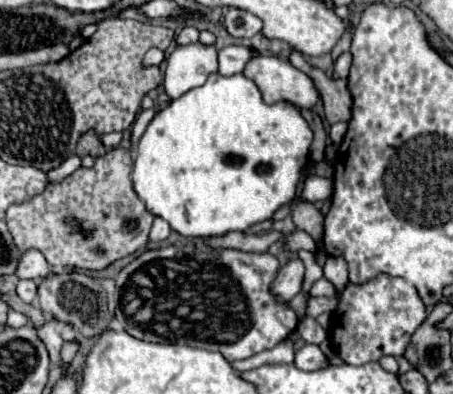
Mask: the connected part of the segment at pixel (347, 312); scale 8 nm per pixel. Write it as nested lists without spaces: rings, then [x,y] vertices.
[[[380,275],[364,285],[352,285],[344,289],[336,311],[332,313],[330,343],[338,357],[350,365],[362,365],[368,361],[380,361],[384,355],[402,355],[410,335],[426,319],[426,307],[418,299],[414,285],[404,279]]]

